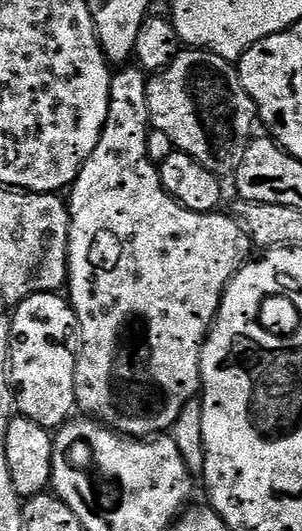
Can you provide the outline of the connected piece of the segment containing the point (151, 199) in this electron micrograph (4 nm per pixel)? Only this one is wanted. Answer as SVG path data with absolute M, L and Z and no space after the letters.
M137 65L123 66L111 74L110 104L108 105L108 117L102 130L102 136L92 153L92 157L88 157L88 161L84 161L80 173L75 177L68 191L70 209L68 298L70 307L74 310L74 316L78 318L76 331L80 336L77 354L78 364L76 365L77 410L86 414L83 416L93 417L95 420L101 421L120 435L143 441L169 432L173 428L174 422L178 420L178 414L184 409L184 405L188 405L188 401L199 394L202 386L202 345L206 342L206 337L210 334L215 319L218 318L218 306L222 300L222 292L226 290L226 286L230 284L234 274L248 262L252 255L250 234L233 214L201 215L177 203L164 189L164 185L160 181L158 167L150 160L148 153L146 137L152 128L150 110L148 109L148 93L146 92L147 82L147 72Z

